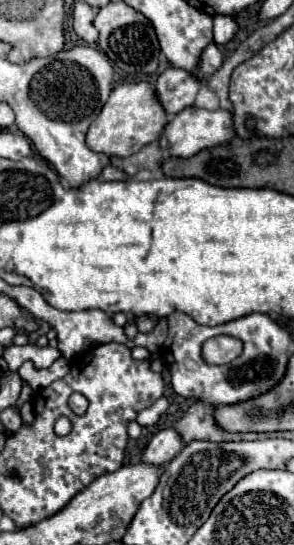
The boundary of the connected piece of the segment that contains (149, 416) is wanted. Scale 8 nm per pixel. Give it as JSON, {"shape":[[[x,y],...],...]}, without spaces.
{"shape":[[[161,397],[159,401],[155,401],[155,405],[151,405],[151,407],[143,409],[143,411],[137,415],[137,423],[139,423],[141,427],[149,427],[149,425],[157,423],[157,421],[159,421],[159,417],[167,411],[167,407],[169,407],[167,399],[165,399],[165,397]]]}

